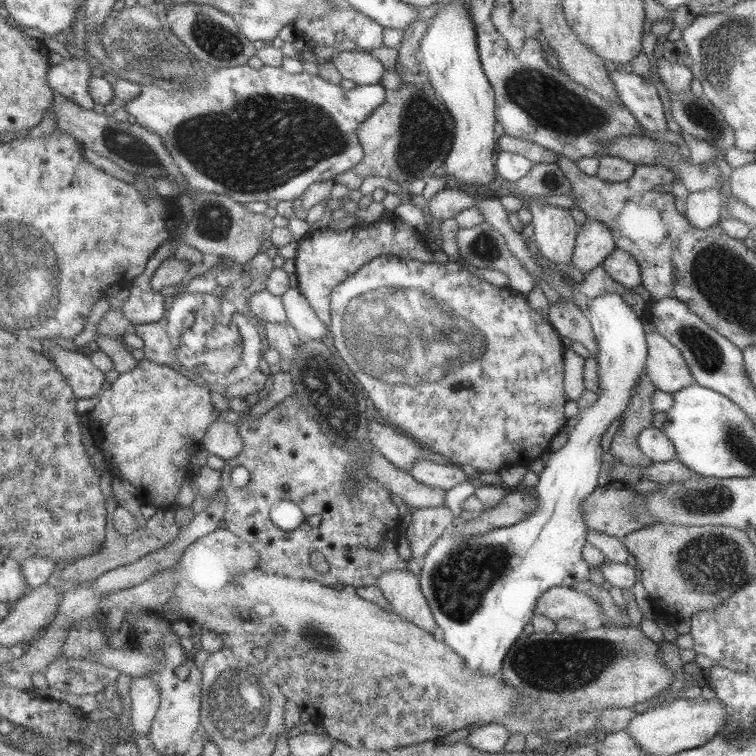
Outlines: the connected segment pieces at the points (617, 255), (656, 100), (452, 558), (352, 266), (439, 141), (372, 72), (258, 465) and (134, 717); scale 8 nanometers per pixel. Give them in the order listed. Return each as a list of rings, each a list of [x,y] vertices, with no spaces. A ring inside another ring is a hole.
[[[615,248],[602,264],[605,273],[627,289],[633,289],[642,284],[641,273],[637,261],[623,250]]]
[[[619,68],[607,72],[607,75],[615,85],[621,104],[631,112],[645,131],[665,132],[667,130],[661,98],[649,80],[630,70]]]
[[[609,292],[603,294],[602,296],[594,297],[589,300],[588,308],[586,310],[586,315],[590,322],[590,327],[593,331],[593,336],[595,337],[597,343],[597,354],[595,355],[595,364],[597,365],[597,390],[595,394],[597,395],[596,400],[591,403],[588,407],[584,408],[579,412],[579,420],[568,434],[566,434],[565,444],[559,448],[559,450],[550,450],[548,449],[545,453],[548,454],[548,460],[544,464],[543,470],[539,474],[537,484],[530,488],[530,491],[535,496],[535,511],[531,511],[527,515],[527,519],[523,519],[511,526],[503,526],[499,528],[493,528],[489,532],[483,532],[483,534],[477,534],[477,536],[461,536],[460,533],[456,531],[456,525],[453,520],[451,520],[451,525],[433,542],[433,546],[427,550],[423,560],[421,562],[422,569],[419,570],[418,574],[418,583],[429,608],[431,609],[434,621],[436,626],[443,630],[443,643],[447,644],[453,652],[457,652],[471,668],[475,666],[477,670],[485,672],[485,674],[495,674],[499,668],[501,668],[501,660],[507,654],[507,650],[519,639],[519,636],[522,634],[523,627],[529,623],[531,618],[533,618],[533,608],[535,602],[543,592],[552,586],[565,586],[571,587],[573,583],[579,581],[585,581],[589,579],[589,570],[587,562],[583,560],[581,556],[581,548],[585,544],[585,534],[588,531],[585,527],[585,521],[581,519],[583,513],[581,513],[581,503],[583,498],[588,494],[591,494],[595,487],[597,487],[597,479],[601,464],[601,455],[603,455],[603,450],[599,446],[600,440],[599,437],[603,435],[605,429],[607,429],[611,422],[615,419],[618,419],[625,409],[625,405],[629,403],[629,397],[631,397],[631,389],[635,387],[635,383],[645,375],[644,364],[646,363],[647,356],[647,345],[645,342],[645,332],[643,331],[643,326],[641,325],[641,315],[636,314],[631,309],[631,306],[628,306],[623,298],[619,294],[614,294]]]
[[[383,217],[367,226],[353,226],[343,229],[341,232],[327,232],[327,230],[309,231],[299,241],[294,256],[295,276],[297,276],[296,288],[307,300],[309,306],[315,311],[318,319],[324,324],[330,323],[330,295],[333,288],[346,278],[349,278],[366,262],[379,255],[395,255],[399,257],[411,257],[421,262],[433,262],[433,250],[428,247],[428,242],[422,238],[421,233],[413,229],[413,226],[402,222],[399,218]]]
[[[419,18],[411,20],[403,30],[399,43],[394,70],[401,78],[401,87],[396,90],[384,89],[385,100],[373,109],[357,126],[357,138],[361,144],[363,159],[350,170],[334,179],[334,183],[359,189],[360,183],[368,177],[384,177],[398,184],[407,184],[413,179],[432,175],[435,168],[444,164],[453,143],[453,117],[445,103],[427,79],[426,71],[417,59],[421,37],[429,23]]]
[[[337,50],[329,62],[333,63],[341,78],[352,80],[356,85],[378,83],[384,70],[377,58],[362,50]]]
[[[295,395],[287,396],[257,418],[249,416],[249,409],[239,413],[239,422],[235,426],[243,441],[243,448],[237,456],[225,460],[225,466],[220,468],[220,485],[215,490],[215,494],[209,498],[198,499],[197,504],[198,507],[205,507],[209,503],[221,501],[225,505],[223,519],[226,529],[254,548],[259,556],[259,563],[255,565],[257,570],[280,573],[289,578],[309,578],[331,588],[347,585],[354,589],[375,585],[381,573],[407,569],[407,562],[395,551],[404,521],[399,518],[397,505],[390,498],[389,491],[375,479],[371,479],[367,471],[363,469],[363,458],[365,454],[369,454],[369,451],[361,449],[357,453],[347,453],[333,445],[325,434],[321,433],[317,421],[307,415]],[[237,465],[246,468],[249,472],[249,481],[243,488],[237,488],[229,481],[229,473],[232,468],[237,468]],[[351,479],[355,481],[353,490],[349,490],[347,486]],[[280,500],[294,502],[304,518],[317,514],[320,516],[319,524],[310,526],[304,520],[302,527],[290,532],[282,531],[271,522],[268,515],[269,508],[275,506]],[[313,550],[323,554],[329,565],[327,573],[319,574],[310,565],[309,552]]]
[[[133,677],[129,684],[127,698],[131,702],[131,725],[125,735],[147,735],[151,723],[160,704],[160,695],[157,686],[150,682],[151,678]]]

